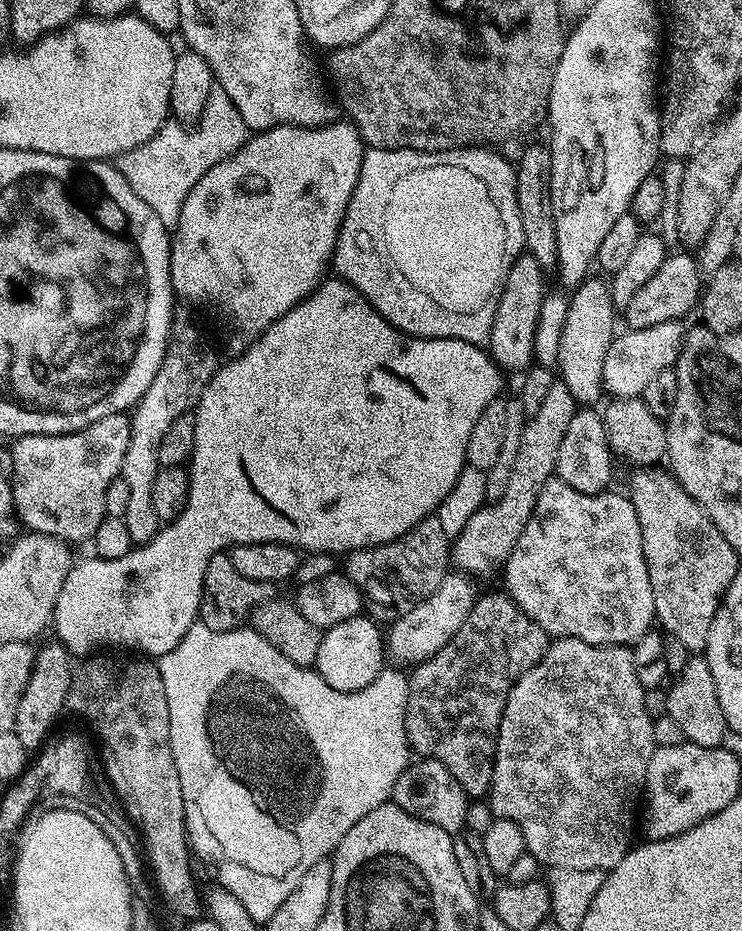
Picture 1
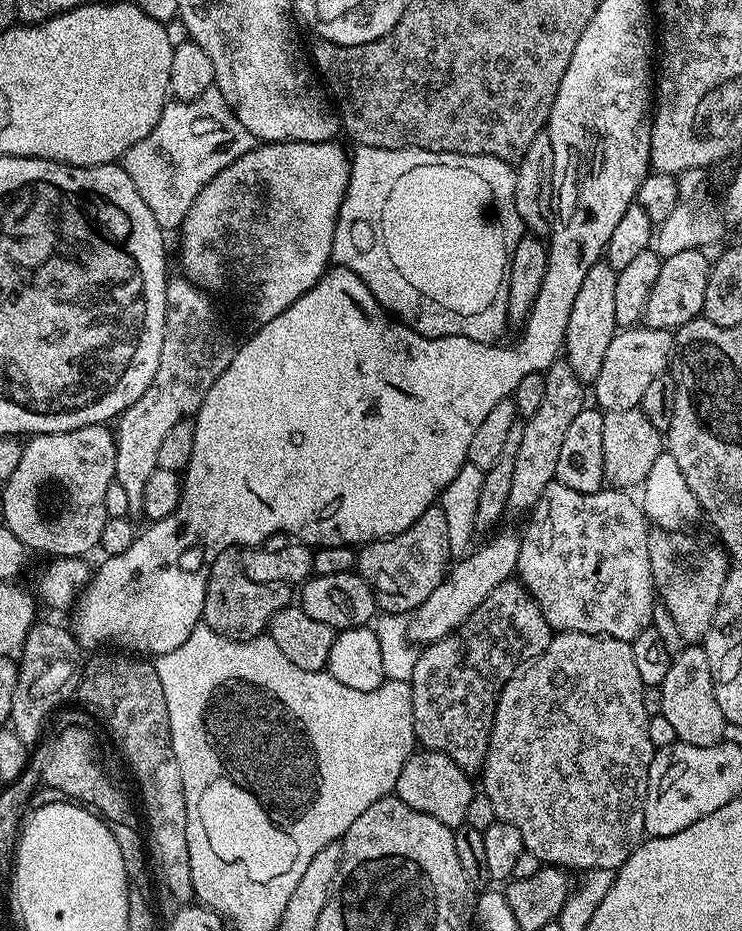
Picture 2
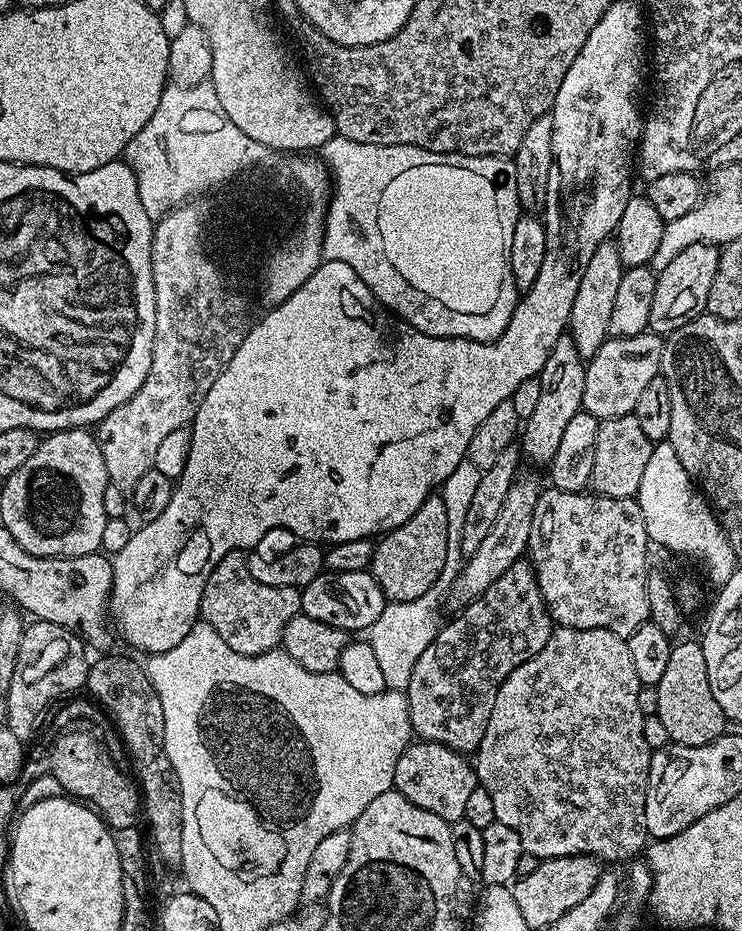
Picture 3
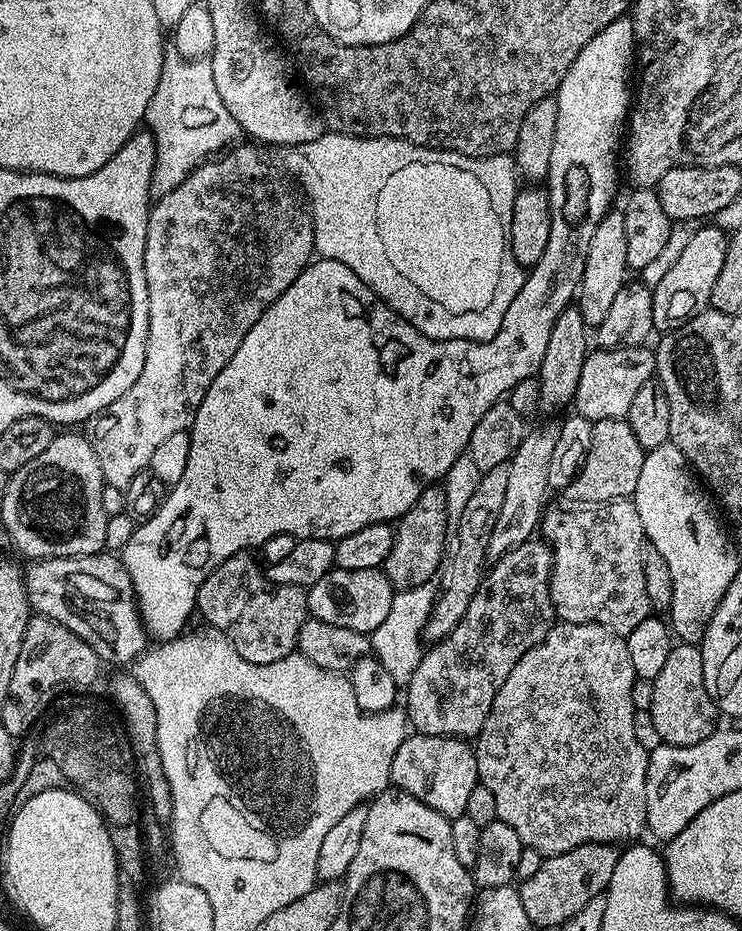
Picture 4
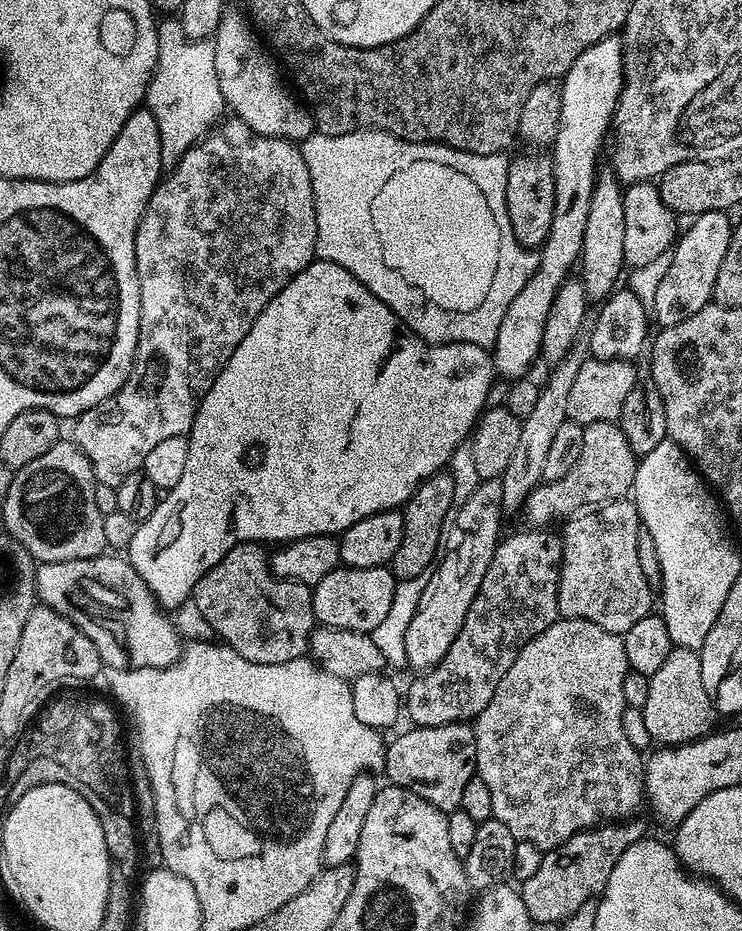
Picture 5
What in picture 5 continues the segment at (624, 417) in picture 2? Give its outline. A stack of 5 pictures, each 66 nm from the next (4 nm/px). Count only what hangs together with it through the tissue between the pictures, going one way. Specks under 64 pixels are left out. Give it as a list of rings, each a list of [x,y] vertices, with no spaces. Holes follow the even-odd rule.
[[[607,420],[584,425],[582,450],[578,462],[562,478],[542,482],[526,498],[522,513],[532,526],[552,526],[555,520],[563,521],[589,506],[599,506],[609,500],[623,500],[632,492],[638,458],[626,442],[619,423]]]

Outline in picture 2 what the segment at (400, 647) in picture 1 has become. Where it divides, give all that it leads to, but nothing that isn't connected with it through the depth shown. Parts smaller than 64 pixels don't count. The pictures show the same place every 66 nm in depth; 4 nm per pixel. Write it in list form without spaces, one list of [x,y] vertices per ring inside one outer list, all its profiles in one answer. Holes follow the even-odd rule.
[[[500,532],[493,540],[486,541],[477,552],[469,551],[463,559],[457,559],[449,567],[448,574],[438,586],[438,590],[434,590],[434,594],[430,594],[430,598],[426,598],[426,602],[422,602],[422,606],[418,606],[415,612],[411,613],[408,621],[408,634],[411,639],[417,645],[427,646],[460,628],[462,622],[466,622],[466,618],[470,618],[470,614],[474,614],[474,610],[478,610],[478,606],[486,602],[486,594],[490,594],[494,586],[515,573],[519,553],[520,536],[517,533]]]

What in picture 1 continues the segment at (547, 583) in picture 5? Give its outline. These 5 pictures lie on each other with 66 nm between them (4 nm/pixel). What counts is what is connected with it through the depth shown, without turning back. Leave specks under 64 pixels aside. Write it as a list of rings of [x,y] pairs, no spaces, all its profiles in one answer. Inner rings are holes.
[[[503,591],[481,595],[462,630],[438,654],[411,669],[406,738],[417,757],[437,760],[458,778],[469,798],[487,797],[492,786],[496,729],[516,680],[546,654],[550,637]]]

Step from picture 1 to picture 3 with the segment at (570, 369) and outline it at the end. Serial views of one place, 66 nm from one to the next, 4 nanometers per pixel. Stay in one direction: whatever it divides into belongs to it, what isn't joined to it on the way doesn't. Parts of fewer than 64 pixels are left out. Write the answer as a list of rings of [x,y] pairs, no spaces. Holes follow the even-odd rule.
[[[611,239],[603,240],[594,250],[590,263],[582,273],[582,282],[578,286],[578,295],[574,297],[574,306],[570,306],[570,318],[568,319],[567,331],[570,333],[574,346],[578,346],[578,354],[584,361],[589,361],[592,355],[602,346],[604,341],[609,339],[610,313],[614,310],[614,298],[618,294],[618,282],[622,282],[624,263],[618,258],[618,246]]]

